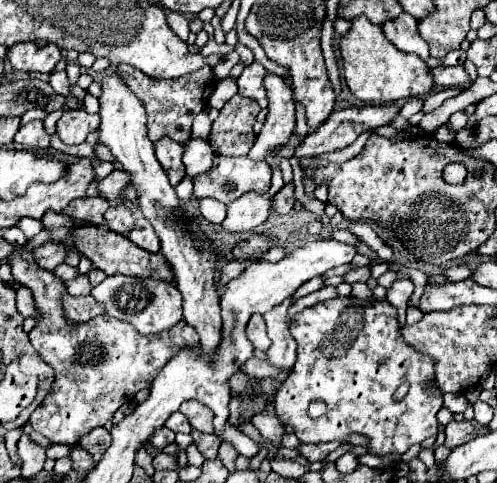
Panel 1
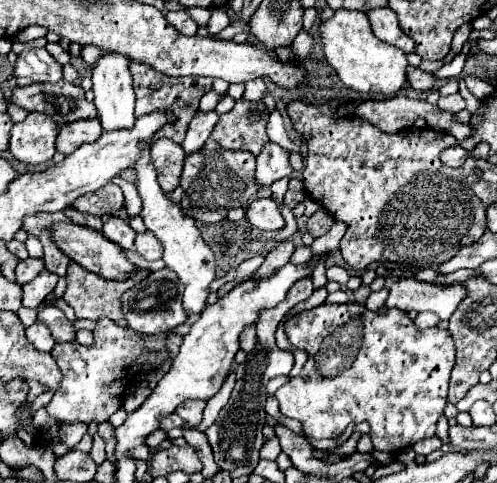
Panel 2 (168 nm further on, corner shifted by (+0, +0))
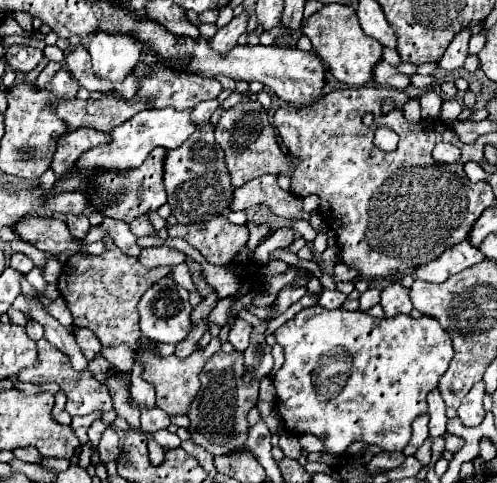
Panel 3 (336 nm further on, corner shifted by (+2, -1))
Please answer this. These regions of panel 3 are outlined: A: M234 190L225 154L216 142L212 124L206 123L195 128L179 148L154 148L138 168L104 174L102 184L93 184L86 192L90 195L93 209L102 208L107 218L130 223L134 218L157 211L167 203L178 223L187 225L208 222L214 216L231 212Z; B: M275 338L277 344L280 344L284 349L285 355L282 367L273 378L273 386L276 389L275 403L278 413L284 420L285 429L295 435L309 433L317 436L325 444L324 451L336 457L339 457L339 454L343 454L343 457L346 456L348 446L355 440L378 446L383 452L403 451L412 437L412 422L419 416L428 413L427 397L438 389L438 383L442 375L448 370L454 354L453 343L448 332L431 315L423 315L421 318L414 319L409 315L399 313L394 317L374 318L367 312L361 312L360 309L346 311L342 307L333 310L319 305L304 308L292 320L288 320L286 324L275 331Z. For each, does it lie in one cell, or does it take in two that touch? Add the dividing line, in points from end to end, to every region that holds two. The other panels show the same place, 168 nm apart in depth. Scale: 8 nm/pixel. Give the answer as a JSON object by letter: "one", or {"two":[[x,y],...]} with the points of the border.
{"A":{"two":[[167,150],[162,163],[162,181],[167,202]]},"B":"one"}

